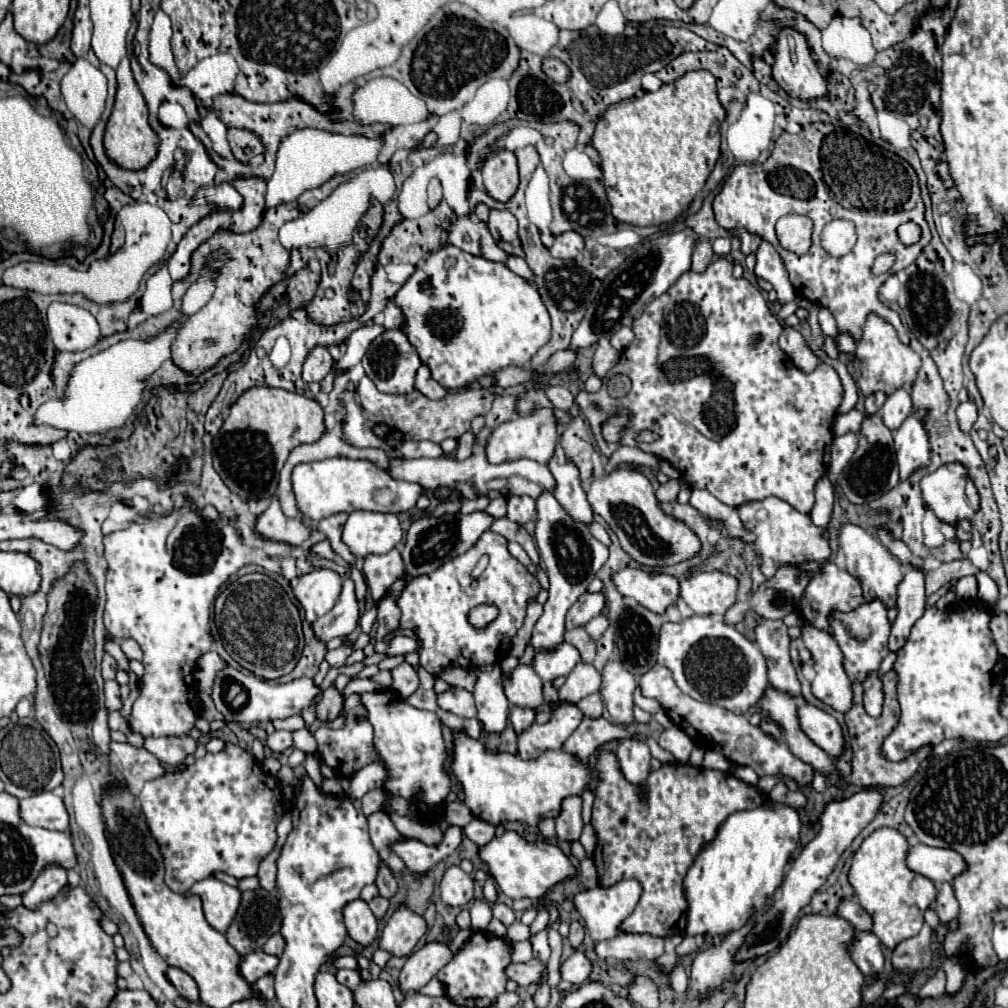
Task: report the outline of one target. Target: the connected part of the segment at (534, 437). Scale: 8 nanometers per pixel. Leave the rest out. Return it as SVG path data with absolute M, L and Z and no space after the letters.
M535 409L525 417L505 421L491 433L487 441L487 459L491 463L503 463L509 459L527 457L537 463L547 463L553 457L557 443L559 443L559 433L557 433L557 419L553 415L553 409Z

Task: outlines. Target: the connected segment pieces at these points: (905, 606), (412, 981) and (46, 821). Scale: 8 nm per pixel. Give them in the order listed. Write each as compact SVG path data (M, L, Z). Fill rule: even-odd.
M911 567L903 581L897 585L897 607L899 615L891 625L891 637L889 637L889 649L899 651L913 627L913 623L923 615L925 611L925 575L919 567Z
M431 941L423 945L419 951L415 951L407 959L405 967L401 969L401 975L399 975L401 989L405 993L419 991L423 985L427 985L437 975L437 971L445 963L449 963L449 959L453 959L453 953L441 941Z
M49 791L21 799L21 819L27 825L37 825L53 831L69 829L69 817L63 799Z

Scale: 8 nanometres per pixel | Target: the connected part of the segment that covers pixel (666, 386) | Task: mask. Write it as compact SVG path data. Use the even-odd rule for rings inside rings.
M719 257L715 259L703 273L695 273L695 271L687 271L683 273L661 297L657 297L655 301L651 301L643 315L639 319L633 321L633 331L635 331L635 339L633 343L621 353L621 359L619 363L609 371L609 375L603 379L607 383L609 377L617 375L617 373L623 373L623 375L629 375L631 381L633 381L633 387L631 391L623 397L623 399L613 399L607 395L607 385L603 383L603 387L597 391L597 393L587 393L587 391L579 391L579 395L575 397L575 403L581 405L581 413L587 417L591 429L593 429L593 435L595 435L595 441L599 445L599 451L607 457L611 457L611 453L615 453L615 449L619 449L621 445L629 445L629 447L641 447L637 441L635 441L635 435L639 429L651 429L655 431L661 439L653 443L653 455L657 455L659 459L665 459L669 461L677 471L681 471L681 477L691 485L691 489L705 489L709 491L711 495L715 495L721 503L729 505L729 507L739 507L747 501L755 501L755 499L765 499L769 495L775 495L783 501L787 501L791 507L795 507L797 511L801 513L809 513L813 503L815 503L815 497L813 497L813 487L815 483L827 473L827 467L829 467L829 443L833 441L833 433L831 433L831 427L833 427L833 419L837 415L837 407L841 405L843 401L843 387L841 387L841 381L839 381L839 375L835 373L833 367L821 363L813 373L803 373L801 369L797 369L791 359L785 355L785 351L781 351L777 339L783 331L783 325L777 321L777 317L771 313L771 307L767 303L767 299L759 293L759 289L755 285L751 285L747 279L735 279L733 277L733 263ZM619 409L627 409L631 411L631 419L629 423L625 425L623 429L623 437L621 441L617 443L607 443L601 435L601 427L603 423L611 417L611 415L617 415Z

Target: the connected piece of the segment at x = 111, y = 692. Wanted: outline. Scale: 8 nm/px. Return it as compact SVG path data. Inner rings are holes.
M105 681L105 705L107 705L107 709L117 709L117 711L121 709L117 681Z

